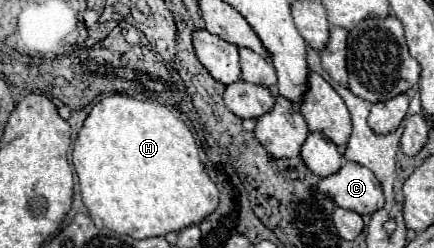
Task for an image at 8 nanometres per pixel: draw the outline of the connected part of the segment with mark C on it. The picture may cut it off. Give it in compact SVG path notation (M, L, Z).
M347 161L337 173L319 179L317 193L327 195L335 205L359 215L371 215L385 203L381 185L373 171L351 161Z

